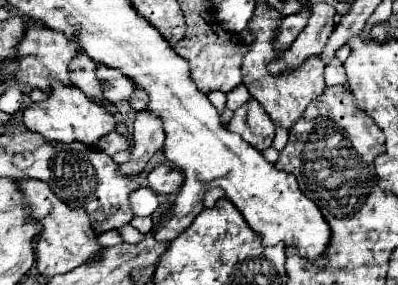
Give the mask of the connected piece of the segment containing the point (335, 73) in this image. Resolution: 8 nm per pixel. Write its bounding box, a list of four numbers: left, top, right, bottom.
[324,59,348,87]

